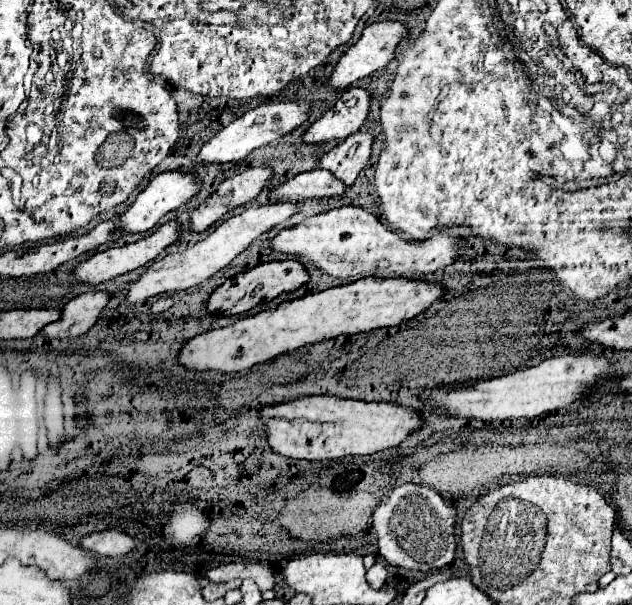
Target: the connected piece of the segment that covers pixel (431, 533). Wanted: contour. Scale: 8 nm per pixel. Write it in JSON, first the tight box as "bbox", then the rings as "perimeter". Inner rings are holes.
{"bbox":[373,484,457,572],"perimeter":[[[403,484],[385,494],[373,512],[379,554],[397,568],[435,572],[447,566],[455,556],[455,522],[457,510],[443,496],[427,486]]]}

